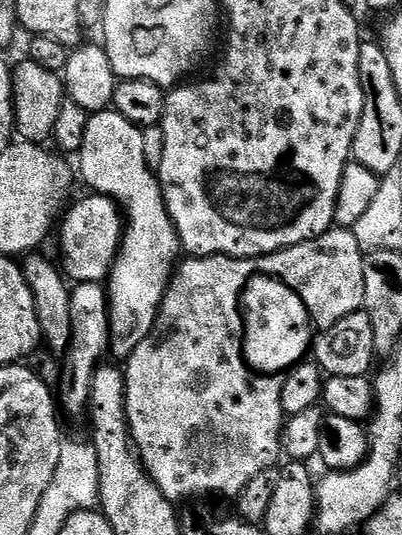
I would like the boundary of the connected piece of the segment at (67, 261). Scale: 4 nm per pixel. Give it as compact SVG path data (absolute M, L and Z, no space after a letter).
M86 196L62 214L61 224L57 229L59 253L63 256L61 269L68 282L103 283L111 275L115 256L119 253L119 244L123 242L125 218L119 206L110 197Z

